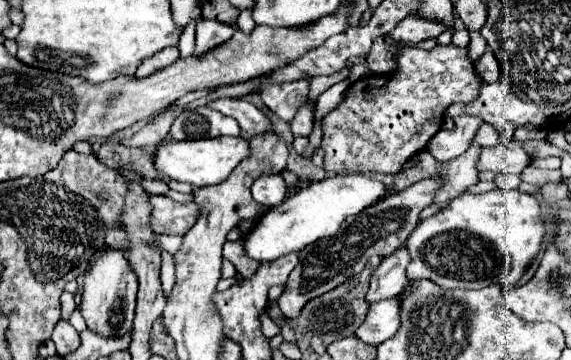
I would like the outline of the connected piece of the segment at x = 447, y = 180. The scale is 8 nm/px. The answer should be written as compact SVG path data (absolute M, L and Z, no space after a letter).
M472 144L462 156L442 164L434 160L428 152L420 154L420 168L424 168L430 176L436 176L442 180L442 186L436 190L432 204L440 210L444 210L456 196L464 194L472 184L478 182L478 170L476 170L476 158L480 154L480 146Z

